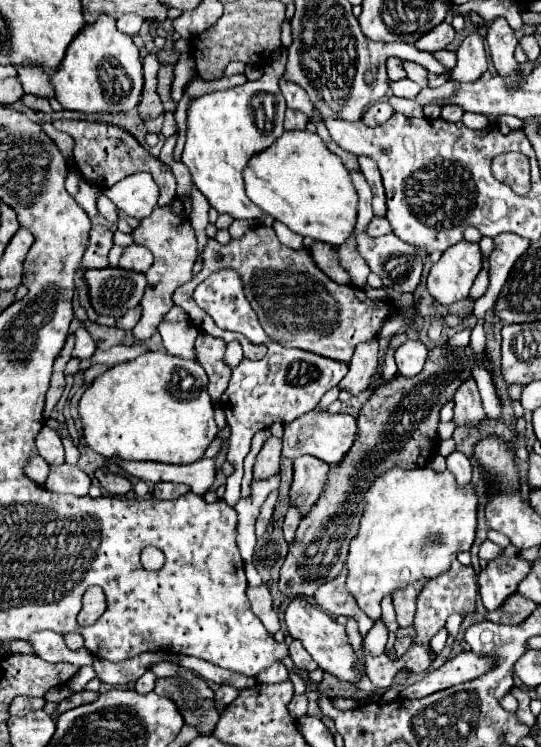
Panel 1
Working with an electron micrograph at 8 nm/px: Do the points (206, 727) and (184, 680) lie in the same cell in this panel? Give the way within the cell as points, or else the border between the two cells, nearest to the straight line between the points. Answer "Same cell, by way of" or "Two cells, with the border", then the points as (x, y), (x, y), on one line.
Same cell, by way of (191, 704)

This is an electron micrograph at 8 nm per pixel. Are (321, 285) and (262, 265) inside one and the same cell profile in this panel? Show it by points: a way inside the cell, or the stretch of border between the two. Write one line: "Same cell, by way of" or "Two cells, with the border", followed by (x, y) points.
Same cell, by way of (288, 289)

